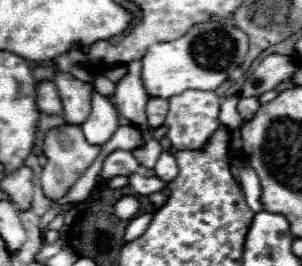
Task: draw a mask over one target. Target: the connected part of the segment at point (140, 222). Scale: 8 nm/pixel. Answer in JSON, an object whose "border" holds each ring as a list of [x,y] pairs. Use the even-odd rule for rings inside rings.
{"border":[[[140,213],[140,215],[136,215],[134,219],[130,219],[130,223],[128,223],[128,227],[126,227],[124,241],[134,241],[134,239],[138,239],[138,237],[146,231],[146,227],[150,225],[150,219],[152,219],[152,213]]]}

